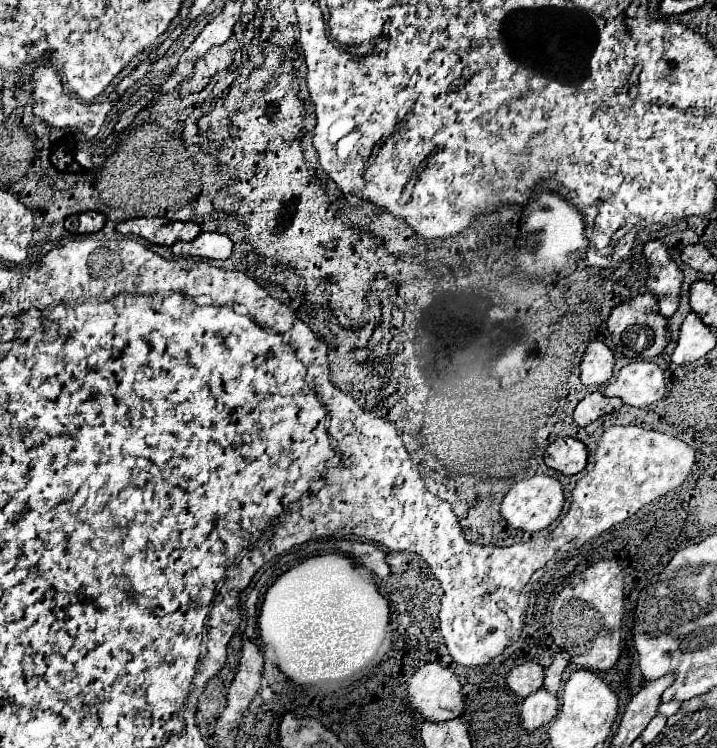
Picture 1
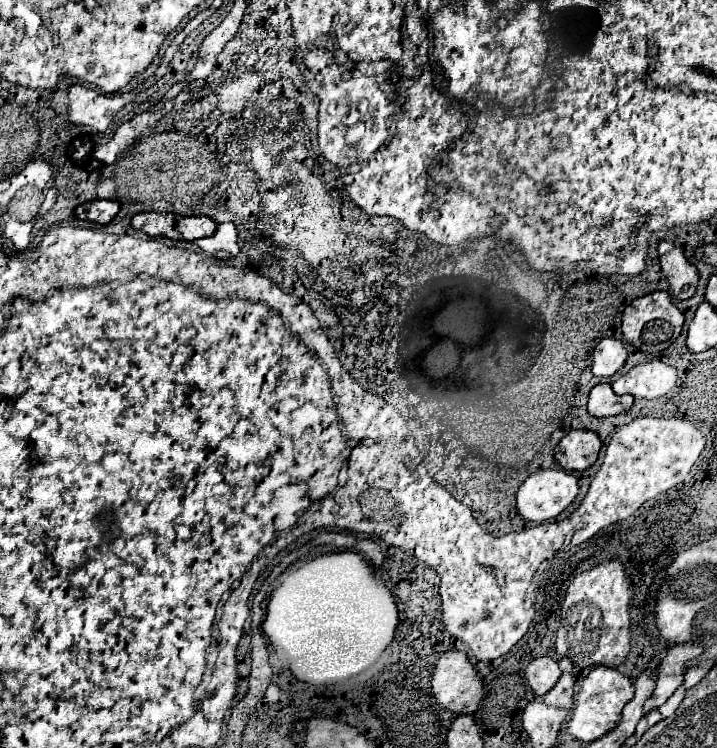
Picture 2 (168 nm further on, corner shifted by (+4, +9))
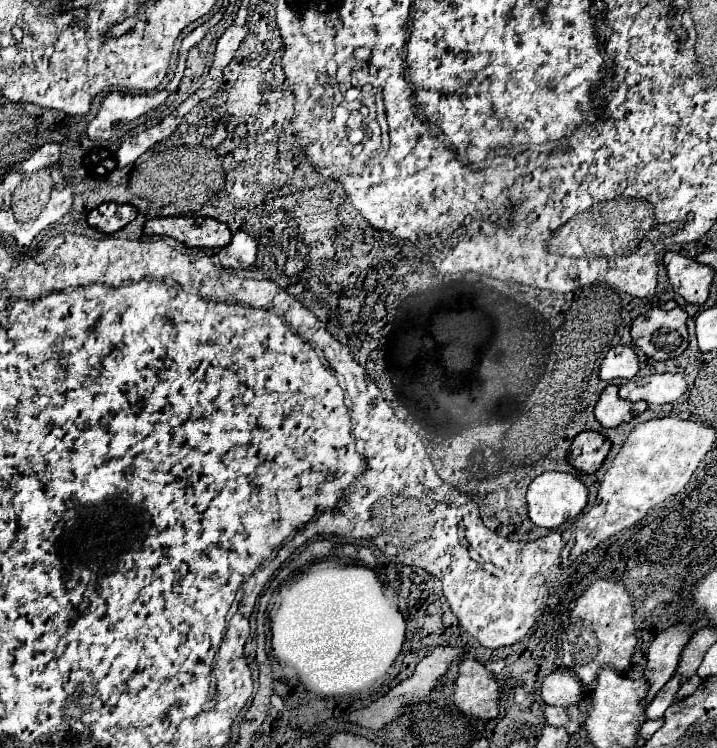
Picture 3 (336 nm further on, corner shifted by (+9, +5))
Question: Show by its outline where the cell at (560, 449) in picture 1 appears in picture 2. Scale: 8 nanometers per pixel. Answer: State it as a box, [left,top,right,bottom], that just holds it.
[555,430,601,470]

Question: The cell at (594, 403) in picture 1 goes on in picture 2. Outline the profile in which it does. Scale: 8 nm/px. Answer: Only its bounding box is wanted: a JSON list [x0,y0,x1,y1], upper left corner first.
[587,384,633,416]

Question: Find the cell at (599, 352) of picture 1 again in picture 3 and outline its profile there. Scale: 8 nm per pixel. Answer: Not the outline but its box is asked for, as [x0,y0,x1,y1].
[600,346,640,380]

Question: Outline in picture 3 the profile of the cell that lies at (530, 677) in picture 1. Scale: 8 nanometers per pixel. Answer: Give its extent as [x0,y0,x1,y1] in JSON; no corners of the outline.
[542,672,582,706]

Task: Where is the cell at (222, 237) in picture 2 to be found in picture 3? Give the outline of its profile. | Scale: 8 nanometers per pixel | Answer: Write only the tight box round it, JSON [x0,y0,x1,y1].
[218,232,258,270]

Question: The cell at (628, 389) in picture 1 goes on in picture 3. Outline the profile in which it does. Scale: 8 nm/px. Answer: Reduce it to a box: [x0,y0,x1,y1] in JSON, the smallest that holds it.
[620,374,686,404]

